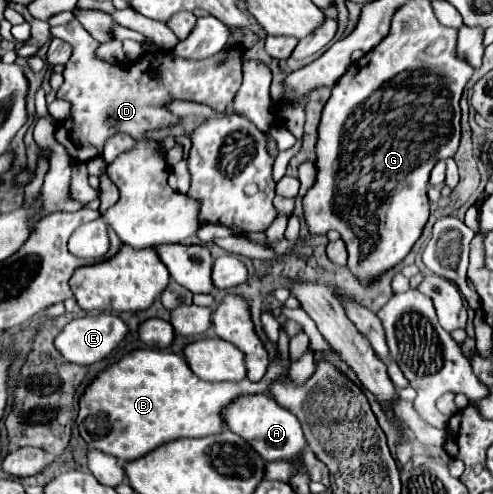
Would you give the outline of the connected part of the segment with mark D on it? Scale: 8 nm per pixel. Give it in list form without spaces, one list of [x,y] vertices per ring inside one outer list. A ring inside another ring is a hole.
[[[72,20],[64,26],[50,28],[52,36],[66,42],[76,42],[72,58],[64,66],[64,84],[56,92],[56,98],[70,102],[70,116],[64,120],[66,128],[56,128],[54,138],[70,154],[70,144],[74,144],[74,160],[88,162],[102,154],[108,138],[116,134],[128,134],[136,142],[146,140],[148,130],[172,128],[182,122],[180,116],[166,110],[166,104],[174,100],[198,102],[214,108],[216,112],[226,112],[242,84],[242,46],[226,46],[214,58],[204,58],[202,62],[190,62],[188,58],[178,58],[170,52],[146,52],[140,60],[132,62],[126,70],[122,64],[110,64],[96,56],[100,42],[94,42],[86,28]],[[226,56],[224,62],[220,58]],[[66,138],[66,140],[64,140]]]

